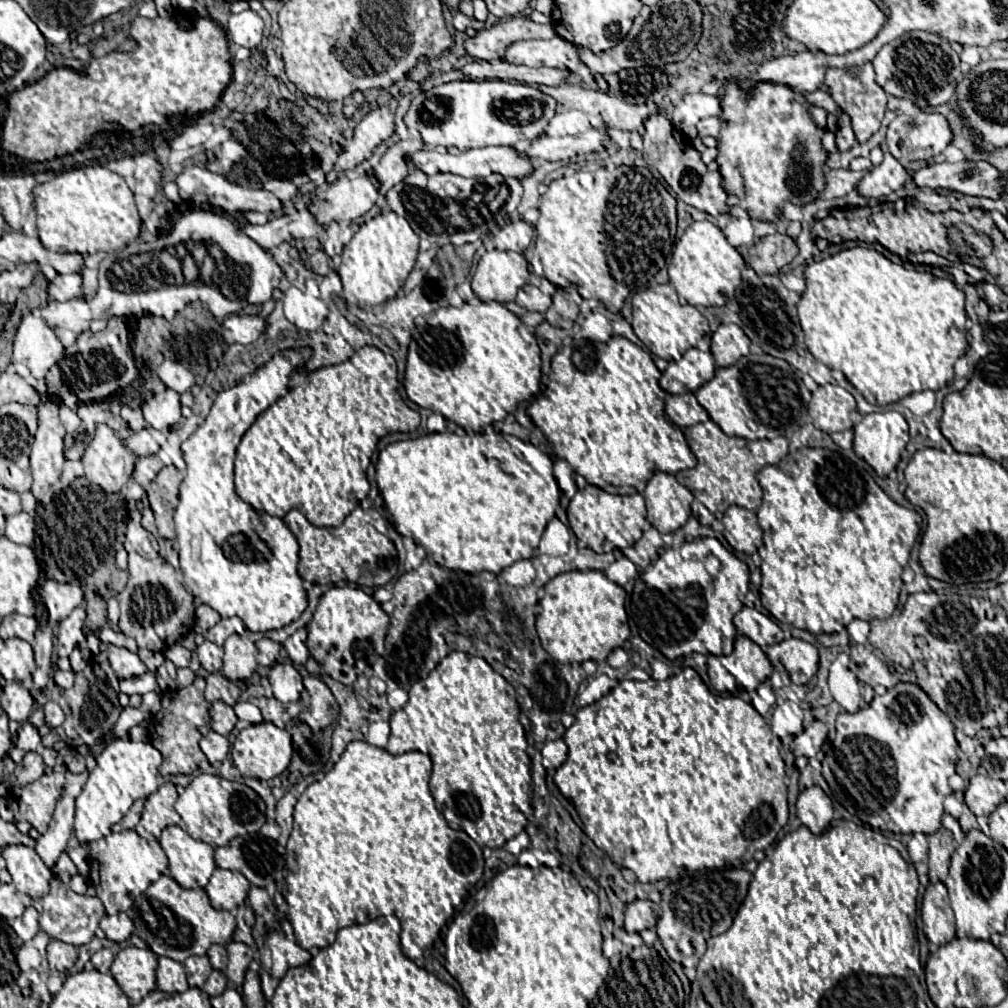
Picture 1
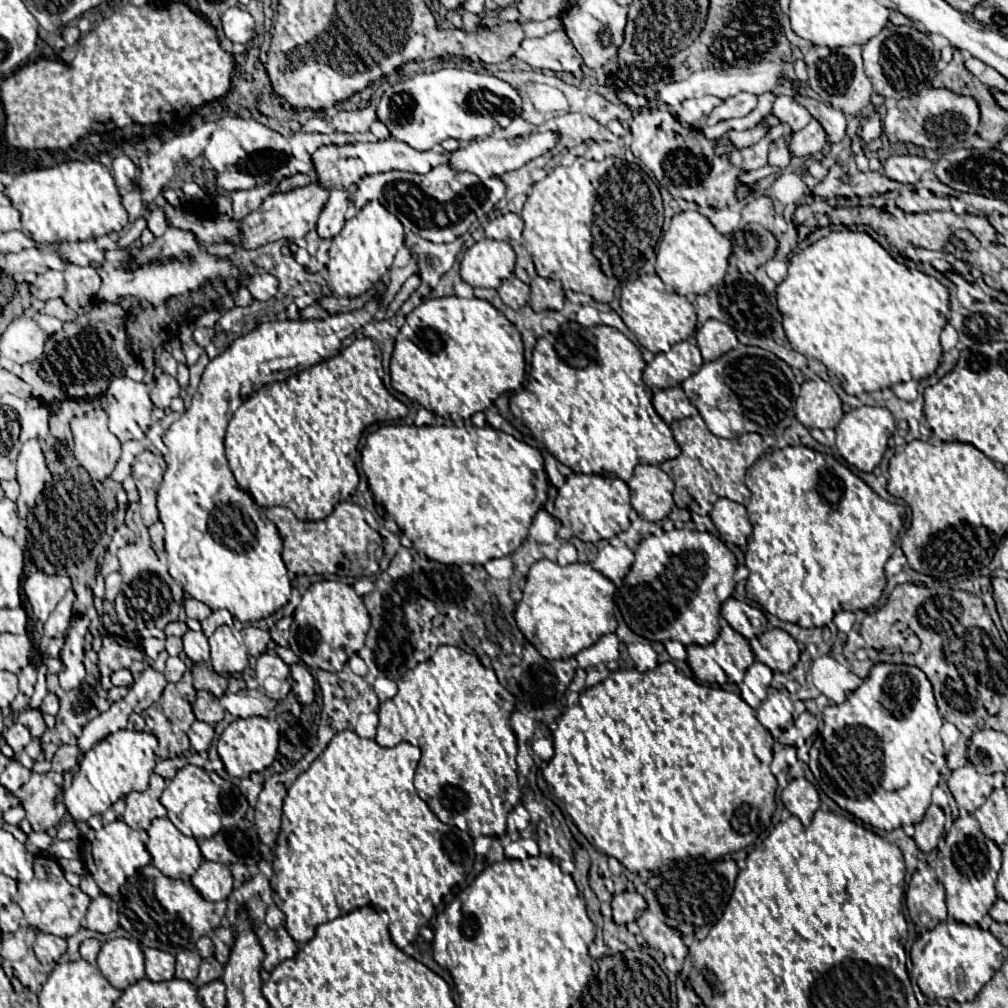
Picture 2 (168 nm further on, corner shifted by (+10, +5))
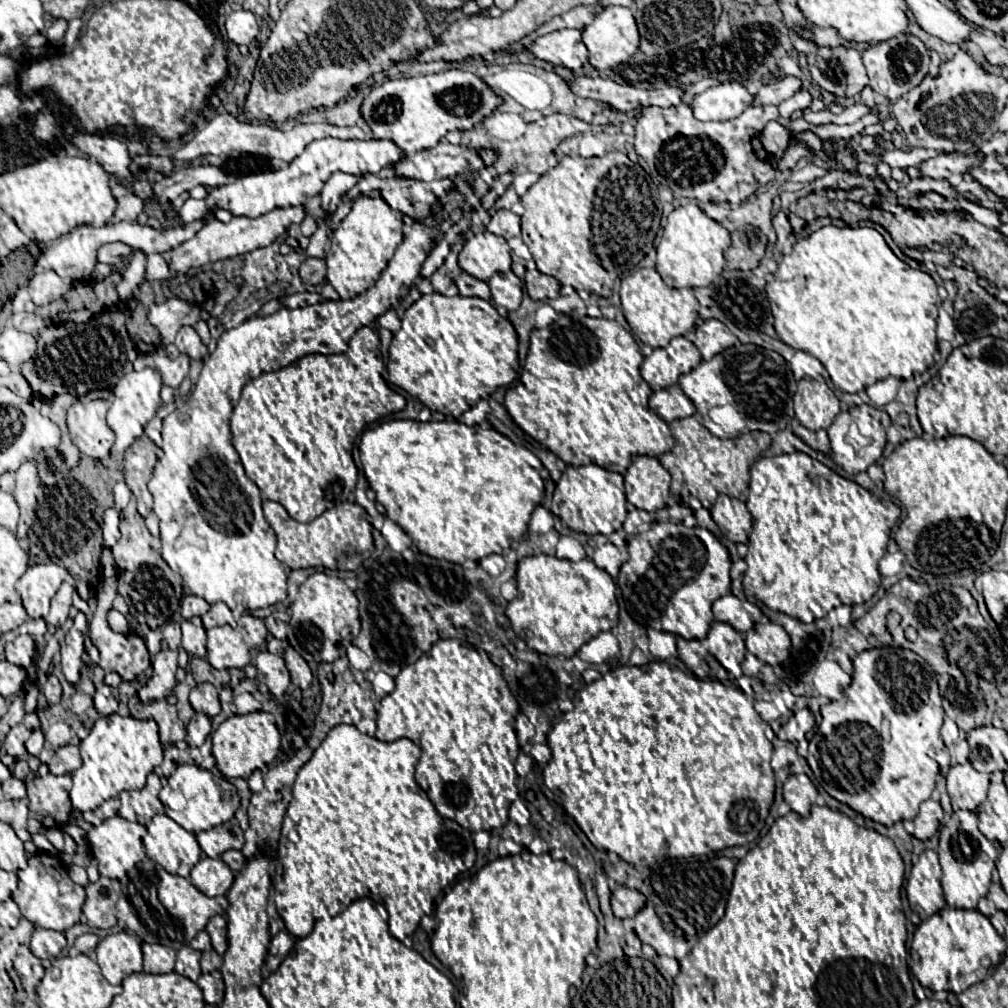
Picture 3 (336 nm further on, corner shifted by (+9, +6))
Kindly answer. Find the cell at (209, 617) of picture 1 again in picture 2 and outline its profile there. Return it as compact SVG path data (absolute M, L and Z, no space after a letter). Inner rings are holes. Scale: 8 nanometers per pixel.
M186 599L184 609L186 609L188 617L198 619L198 621L204 621L212 613L212 609L208 605L204 605L202 601L198 601L198 599Z

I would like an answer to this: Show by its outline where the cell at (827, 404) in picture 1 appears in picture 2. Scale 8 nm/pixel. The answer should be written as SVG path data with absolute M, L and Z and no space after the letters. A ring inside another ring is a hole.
M822 379L804 381L802 391L796 405L796 419L812 429L826 429L836 427L842 419L842 401L836 391Z

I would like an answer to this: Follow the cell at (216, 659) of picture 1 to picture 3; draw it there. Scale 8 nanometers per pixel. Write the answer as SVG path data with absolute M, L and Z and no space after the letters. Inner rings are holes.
M183 620L181 628L183 628L183 644L181 646L187 650L187 654L205 658L207 656L207 648L205 648L207 636L205 636L205 630L193 626L189 620Z

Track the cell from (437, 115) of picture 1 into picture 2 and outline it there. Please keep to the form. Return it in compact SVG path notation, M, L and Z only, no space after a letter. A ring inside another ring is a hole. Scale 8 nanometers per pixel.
M440 69L390 85L382 93L376 115L394 139L408 143L416 151L428 151L450 137L472 141L478 135L490 135L494 129L506 127L520 111L522 99L506 81L462 69Z

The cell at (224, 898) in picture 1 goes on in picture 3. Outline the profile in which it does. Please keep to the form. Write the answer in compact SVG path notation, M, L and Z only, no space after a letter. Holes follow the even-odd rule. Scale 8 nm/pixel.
M203 856L191 870L191 884L205 896L225 896L235 876L231 868L221 860Z

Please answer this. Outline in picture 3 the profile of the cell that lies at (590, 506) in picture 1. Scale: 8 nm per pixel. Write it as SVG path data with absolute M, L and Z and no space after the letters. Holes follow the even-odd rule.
M597 464L591 466L569 466L561 480L556 483L553 493L551 511L571 530L587 535L610 535L611 530L617 530L623 526L627 518L625 510L625 484L623 476L611 470L605 470Z

